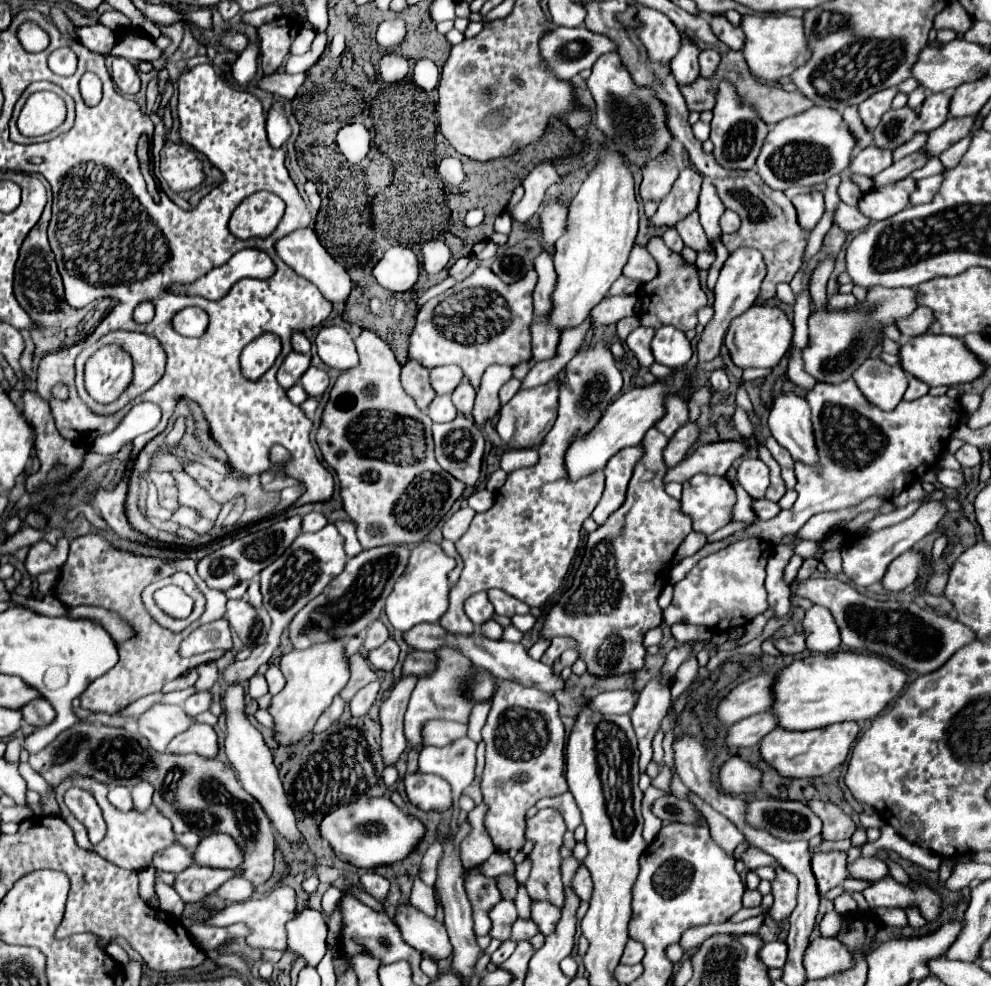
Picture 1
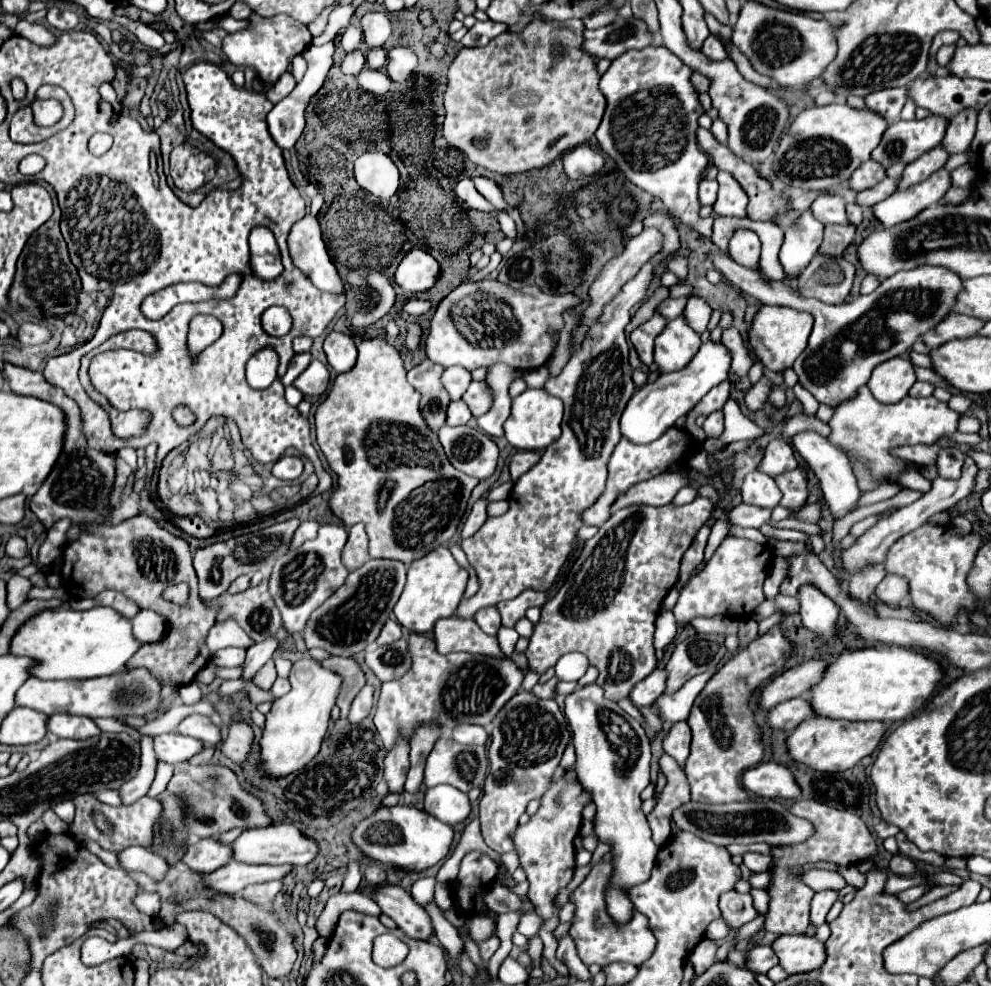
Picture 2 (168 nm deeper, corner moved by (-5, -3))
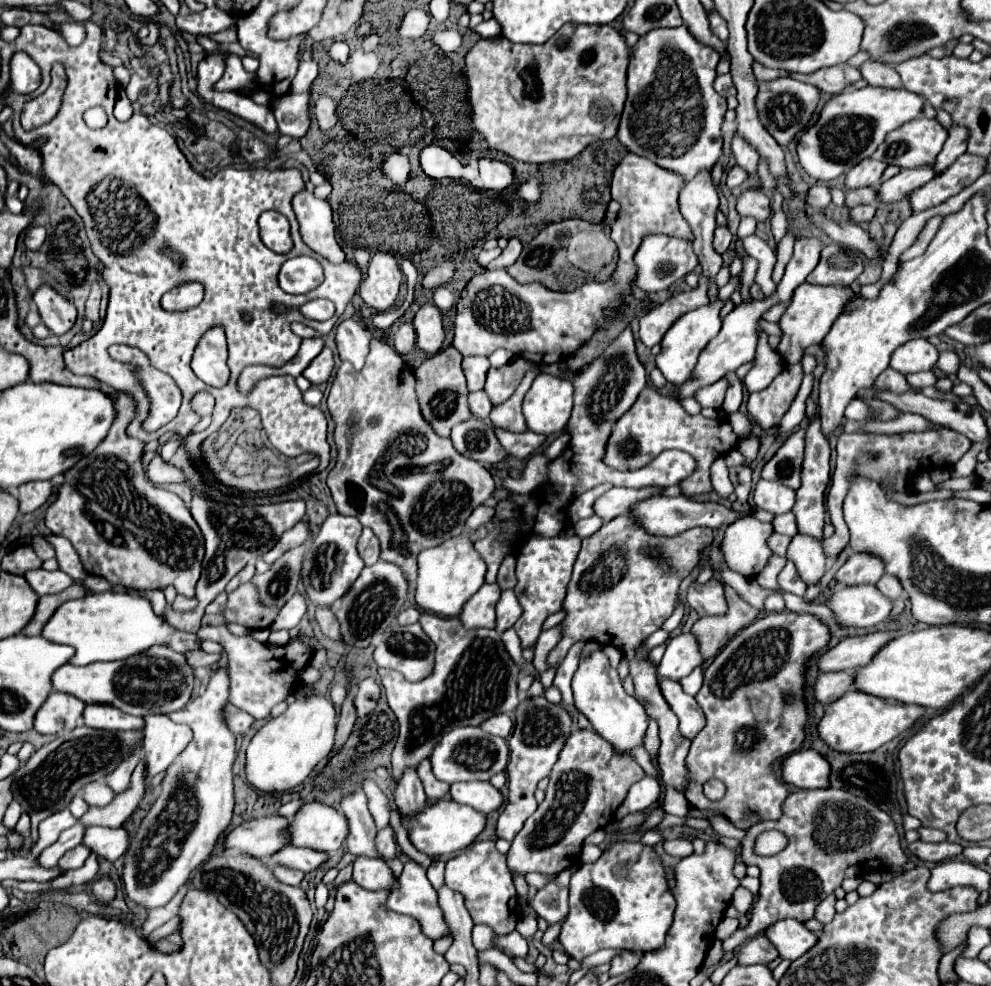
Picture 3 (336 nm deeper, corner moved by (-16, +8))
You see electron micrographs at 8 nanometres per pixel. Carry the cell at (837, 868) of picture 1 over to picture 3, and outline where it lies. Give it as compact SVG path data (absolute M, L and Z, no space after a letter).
M834 894L826 896L826 898L816 906L816 920L828 924L828 922L832 920L832 916L836 914L836 910L834 910L834 902L836 902L836 896L834 896Z

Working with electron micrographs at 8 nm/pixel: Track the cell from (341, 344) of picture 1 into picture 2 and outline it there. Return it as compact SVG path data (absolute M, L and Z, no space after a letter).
M331 331L327 335L327 339L325 339L323 349L325 349L325 355L327 355L329 365L337 373L345 373L345 371L351 371L355 367L357 347L355 347L355 341L353 341L351 335Z

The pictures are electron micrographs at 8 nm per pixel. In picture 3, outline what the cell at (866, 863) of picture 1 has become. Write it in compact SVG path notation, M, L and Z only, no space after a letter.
M916 840L912 844L908 844L908 850L918 856L924 862L944 862L950 858L956 858L958 854L962 854L962 846L960 844L952 844L952 842L940 842L940 844L926 844L922 840Z

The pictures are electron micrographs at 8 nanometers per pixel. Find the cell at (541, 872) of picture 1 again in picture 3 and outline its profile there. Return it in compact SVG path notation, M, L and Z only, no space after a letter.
M586 728L572 732L552 768L544 802L538 804L536 812L524 822L524 828L510 846L510 872L522 876L526 872L558 876L562 870L576 864L582 854L584 838L612 820L614 806L620 806L628 788L644 776L646 774L636 760L620 760L620 756L608 748L608 742L600 740L594 730Z

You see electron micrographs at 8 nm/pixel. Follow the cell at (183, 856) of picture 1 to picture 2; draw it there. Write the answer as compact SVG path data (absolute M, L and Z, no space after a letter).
M215 837L209 839L201 839L193 845L189 845L187 853L183 855L183 863L199 873L209 873L215 871L217 867L223 867L225 863L233 861L233 853L231 853L231 845L221 843Z

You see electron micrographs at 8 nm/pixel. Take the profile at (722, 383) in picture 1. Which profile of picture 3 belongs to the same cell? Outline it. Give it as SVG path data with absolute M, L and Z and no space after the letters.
M722 378L722 380L710 384L708 388L702 388L700 392L696 392L696 400L700 402L702 408L720 408L726 390L728 390L728 380Z

